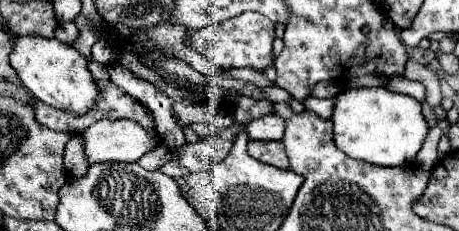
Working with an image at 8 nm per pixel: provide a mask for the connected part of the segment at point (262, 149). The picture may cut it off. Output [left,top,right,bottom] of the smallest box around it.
[247,141,289,169]

